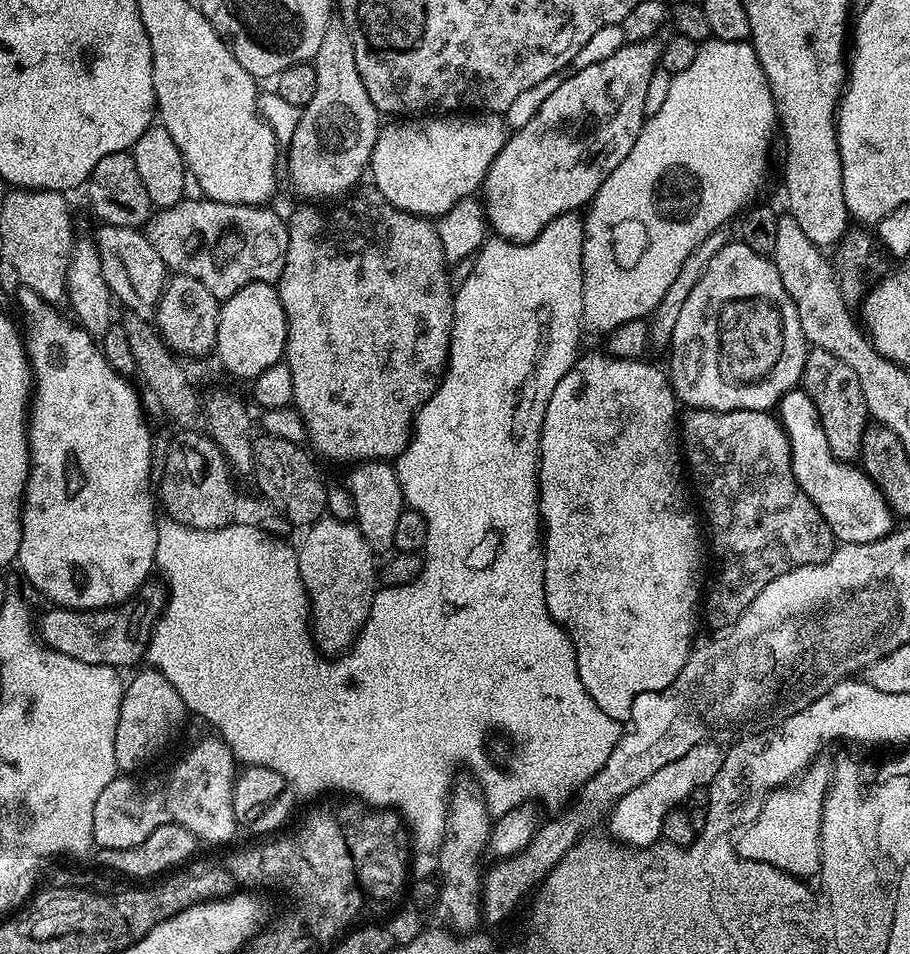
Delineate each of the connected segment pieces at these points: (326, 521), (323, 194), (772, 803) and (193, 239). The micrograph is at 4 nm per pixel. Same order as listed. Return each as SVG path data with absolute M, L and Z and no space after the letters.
M325 515L323 518L316 521L315 524L311 525L307 529L308 532L304 536L304 541L298 544L296 548L296 557L298 558L298 570L300 571L300 577L304 583L304 589L308 595L308 603L310 605L310 631L312 633L312 639L314 641L315 647L319 649L321 653L324 654L343 654L351 648L352 643L356 640L357 634L360 632L360 627L366 622L366 618L370 614L372 609L372 603L376 597L378 591L378 560L374 555L372 547L366 542L366 538L360 529L356 527L355 523L346 520L336 520L334 517Z
M343 23L329 24L314 63L318 78L314 98L302 109L298 130L294 130L294 138L286 146L288 180L301 201L328 202L351 193L361 183L360 175L369 171L372 151L380 137L382 114L370 102L370 94L366 94L354 58L352 33Z
M813 762L809 764L795 780L768 793L764 798L764 804L761 806L761 812L757 814L751 825L735 837L734 847L739 856L754 862L769 864L797 878L815 877L819 873L822 812L824 810L824 799L828 793L828 783L832 780L829 765L826 766L820 763Z
M184 198L176 205L159 209L148 221L146 235L169 273L202 282L202 286L206 286L206 290L210 290L210 294L221 302L228 300L230 294L238 294L242 286L250 286L254 282L276 284L286 266L288 221L283 215L280 217L272 206L219 204L207 198Z

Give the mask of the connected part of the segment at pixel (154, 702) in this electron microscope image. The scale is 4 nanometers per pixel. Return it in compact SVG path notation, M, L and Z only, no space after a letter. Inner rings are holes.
M151 666L141 667L140 670L132 681L124 684L124 697L114 734L114 758L117 769L124 774L140 770L136 768L142 767L167 744L188 714L181 695L165 675Z

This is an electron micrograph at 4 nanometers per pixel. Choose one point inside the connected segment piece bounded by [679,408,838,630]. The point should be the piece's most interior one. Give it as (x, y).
(762, 524)

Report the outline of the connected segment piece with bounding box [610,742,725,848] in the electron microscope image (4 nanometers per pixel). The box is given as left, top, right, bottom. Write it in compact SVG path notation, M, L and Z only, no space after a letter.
M716 742L700 743L689 753L682 754L677 761L662 766L656 773L650 774L642 786L634 786L630 794L623 796L610 810L612 832L619 843L629 848L649 848L661 839L660 831L666 814L681 807L699 787L708 788L715 775L722 768L724 760L723 747Z

